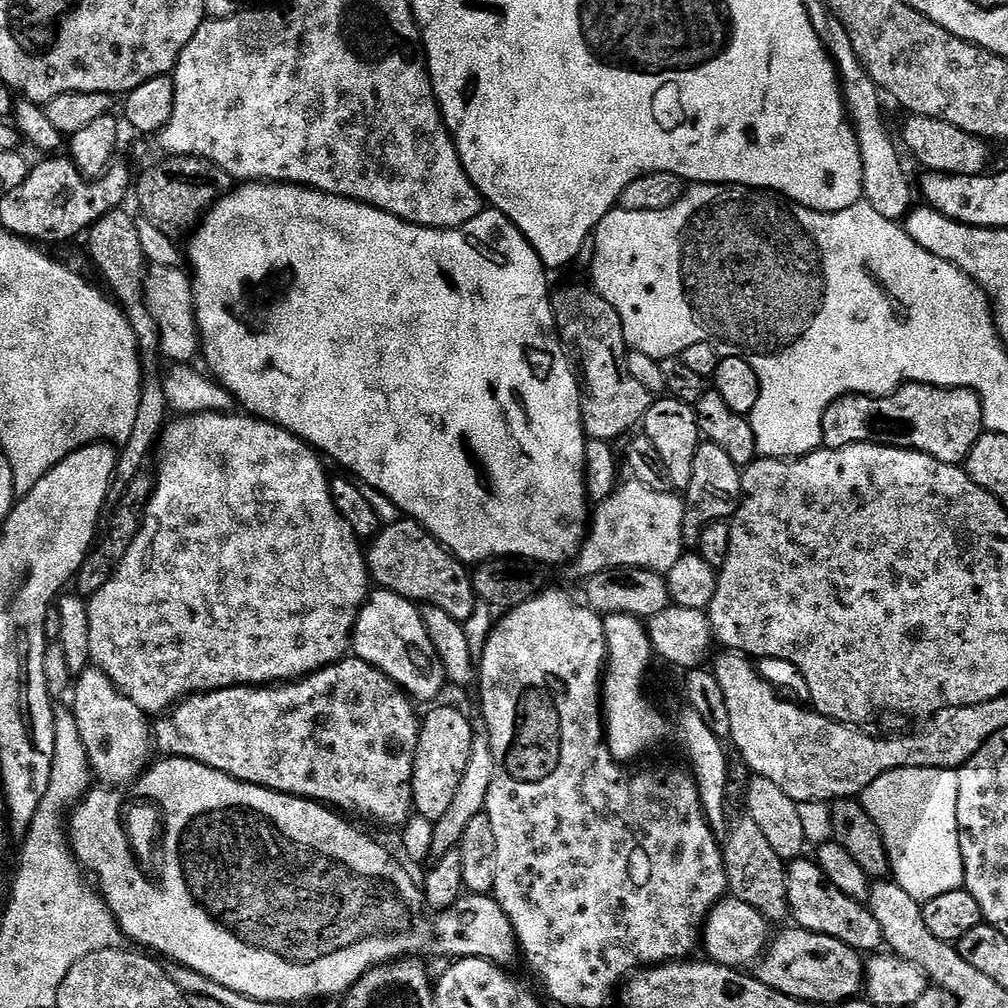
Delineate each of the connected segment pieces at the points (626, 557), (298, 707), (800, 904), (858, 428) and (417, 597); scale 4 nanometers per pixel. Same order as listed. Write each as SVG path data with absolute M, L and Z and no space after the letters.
M628 478L628 481L621 483L619 487L617 487L616 491L612 493L611 496L608 497L607 500L603 501L599 505L600 508L595 509L594 519L590 524L590 531L587 533L586 539L583 544L580 546L579 552L576 553L574 559L571 561L572 564L572 572L576 576L580 576L579 578L587 578L589 576L593 576L594 574L598 574L599 572L606 571L607 568L645 568L646 570L650 570L651 572L659 572L661 574L666 574L671 570L671 568L676 565L678 559L678 551L676 552L676 540L678 544L678 537L683 533L684 530L684 513L686 511L686 504L683 499L680 500L676 496L677 493L672 490L665 490L663 492L659 492L658 490L654 490L650 486L646 486L641 480L635 478Z
M345 658L337 660L328 668L322 668L310 676L299 680L281 683L279 686L237 686L219 688L216 692L197 692L175 705L167 714L161 715L154 724L154 744L160 748L165 757L181 756L183 760L193 760L199 764L210 766L222 774L232 776L247 784L257 784L275 792L285 792L287 796L302 796L306 800L315 800L325 806L331 806L345 813L357 812L360 816L369 816L372 820L381 820L384 824L403 826L413 815L412 806L412 771L414 758L418 750L418 738L422 723L421 713L416 713L417 705L413 703L407 692L399 688L384 672L370 666L365 660Z
M801 858L787 865L786 894L790 920L795 927L838 938L838 942L846 942L846 946L861 954L876 954L881 951L884 935L882 926L878 926L878 918L874 918L867 903L842 894L838 886L831 884L815 859Z
M901 384L888 396L840 396L822 418L825 448L851 444L891 444L912 448L947 464L963 465L974 442L985 432L982 402L968 388L939 388L933 384Z
M407 518L399 519L393 524L385 523L371 543L367 545L366 559L369 577L375 583L377 580L380 583L377 585L383 591L404 596L407 600L411 600L420 606L433 604L442 610L446 610L446 614L450 614L450 618L468 622L468 619L476 612L476 604L478 605L478 597L476 591L472 589L469 569L461 564L440 541L435 540L419 522Z

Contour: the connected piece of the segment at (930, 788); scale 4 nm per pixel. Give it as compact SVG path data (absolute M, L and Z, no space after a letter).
M899 768L893 772L887 772L879 776L877 780L864 791L862 794L862 803L864 809L870 814L870 818L874 818L877 830L880 832L881 836L884 837L884 845L888 851L890 872L894 877L895 884L902 886L902 890L906 890L906 894L910 894L910 898L923 902L930 898L938 898L938 894L946 894L955 888L964 888L964 859L962 858L962 850L960 849L960 827L958 826L958 778L953 769Z

